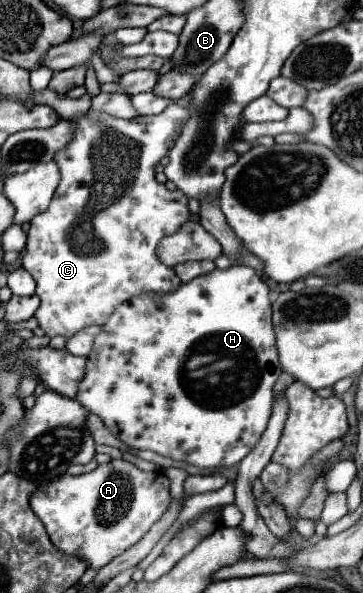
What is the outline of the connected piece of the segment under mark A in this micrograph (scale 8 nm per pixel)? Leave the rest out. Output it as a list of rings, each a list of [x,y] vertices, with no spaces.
[[[114,458],[88,474],[64,474],[38,486],[30,496],[30,508],[42,520],[54,546],[84,558],[90,568],[102,568],[134,546],[166,512],[170,500],[170,478],[164,472],[144,472],[122,458]]]

